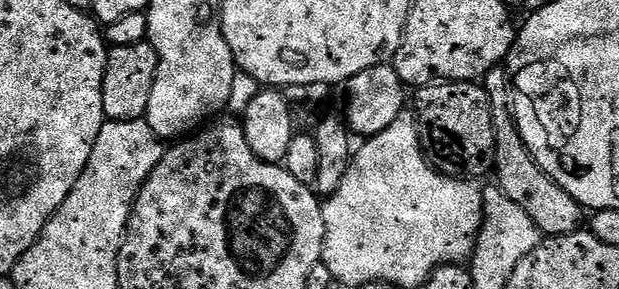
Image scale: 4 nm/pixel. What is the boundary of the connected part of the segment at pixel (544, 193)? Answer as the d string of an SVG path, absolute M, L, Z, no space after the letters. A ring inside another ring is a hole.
M499 131L496 135L496 185L502 189L504 195L517 206L522 207L528 213L528 218L532 219L532 223L542 235L546 237L563 237L569 233L579 232L584 225L584 217L582 221L582 213L584 214L583 206L579 205L576 199L572 199L572 195L568 195L561 187L556 184L552 178L547 175L541 167L536 163L536 159L528 151L528 147L524 143L524 139L517 131Z

